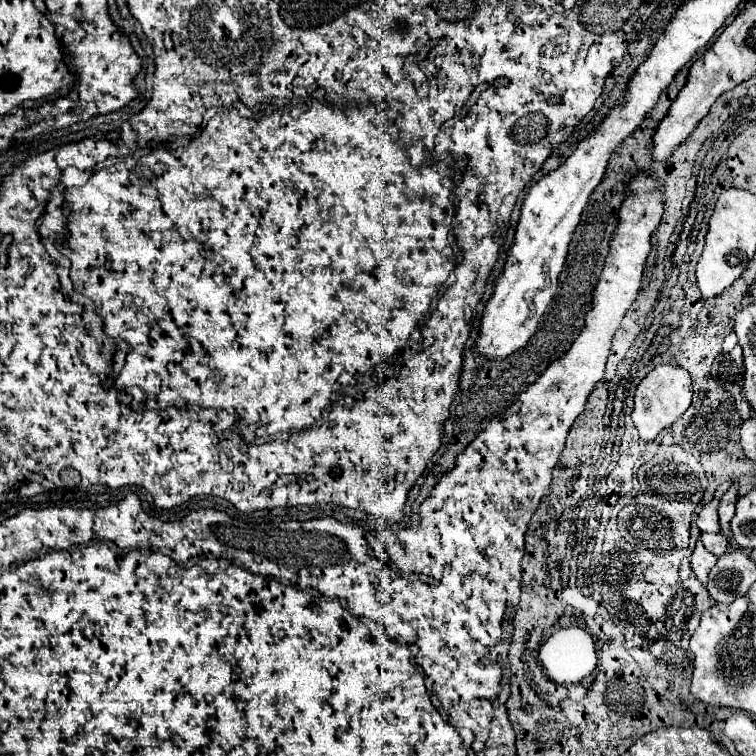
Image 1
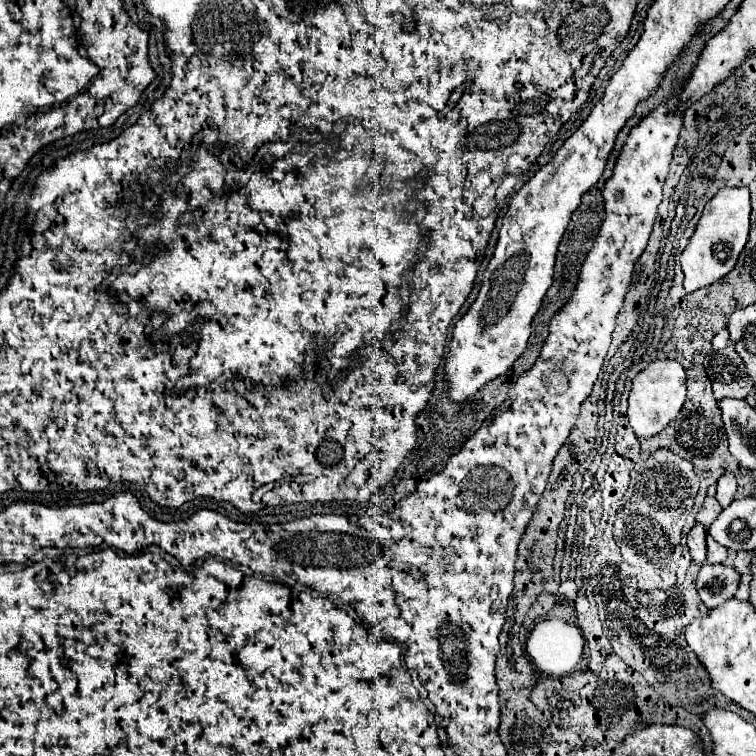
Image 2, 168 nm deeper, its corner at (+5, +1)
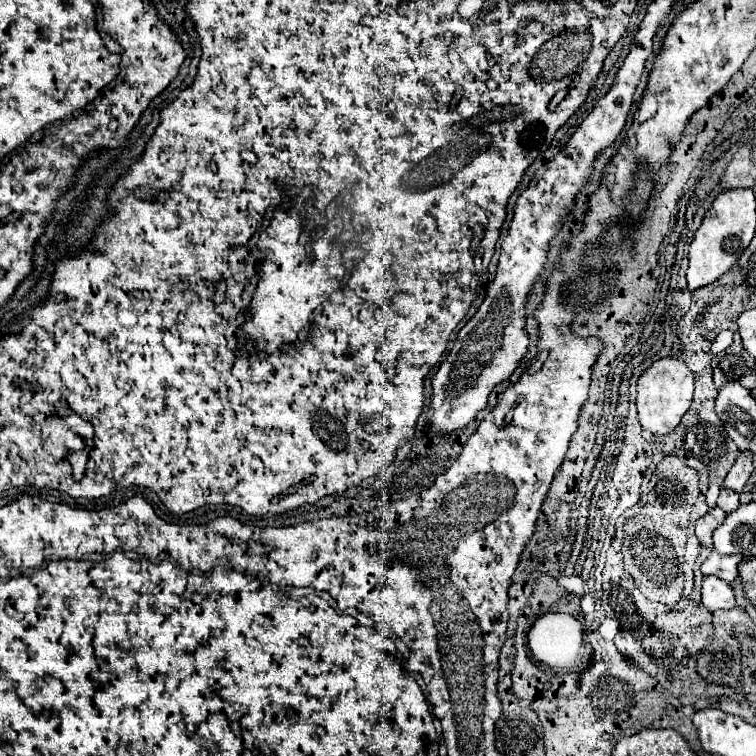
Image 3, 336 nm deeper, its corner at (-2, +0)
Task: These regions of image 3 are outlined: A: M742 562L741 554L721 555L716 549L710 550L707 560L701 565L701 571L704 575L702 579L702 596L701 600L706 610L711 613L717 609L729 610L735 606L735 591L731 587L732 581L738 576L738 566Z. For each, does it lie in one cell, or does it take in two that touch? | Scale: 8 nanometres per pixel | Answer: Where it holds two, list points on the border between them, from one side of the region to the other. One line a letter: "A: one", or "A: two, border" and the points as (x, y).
A: two, border (704, 576), (714, 574), (730, 583)

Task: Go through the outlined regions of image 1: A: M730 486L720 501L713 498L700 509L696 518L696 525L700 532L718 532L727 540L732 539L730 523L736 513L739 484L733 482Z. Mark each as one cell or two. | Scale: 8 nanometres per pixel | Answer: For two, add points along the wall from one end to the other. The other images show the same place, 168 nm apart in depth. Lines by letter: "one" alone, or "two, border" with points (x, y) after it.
A: two, border (720, 501), (717, 510), (718, 532)

